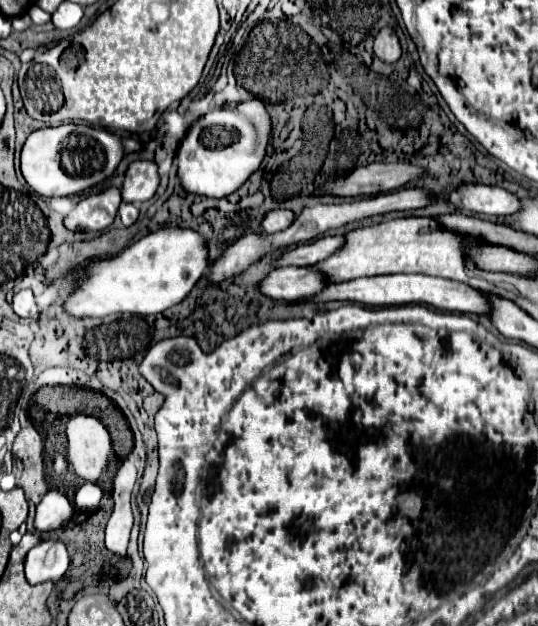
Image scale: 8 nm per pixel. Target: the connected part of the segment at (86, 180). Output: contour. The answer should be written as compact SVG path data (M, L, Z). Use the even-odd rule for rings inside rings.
M85 124L45 126L31 132L21 150L21 172L27 184L41 196L71 196L103 182L123 158L121 138Z

